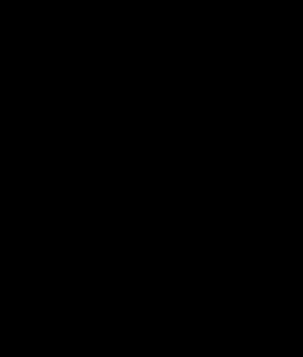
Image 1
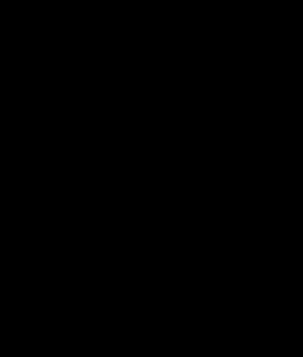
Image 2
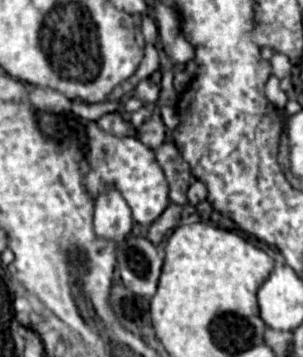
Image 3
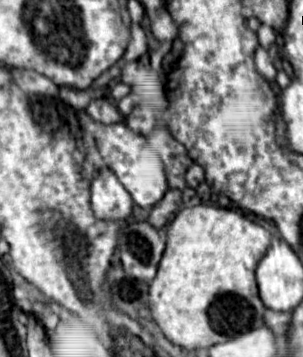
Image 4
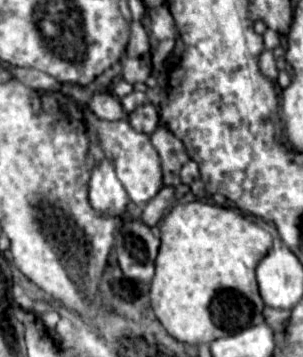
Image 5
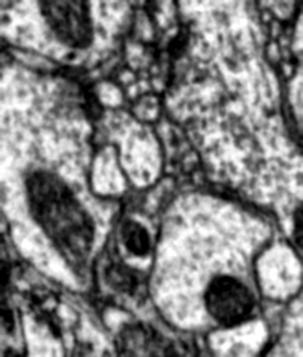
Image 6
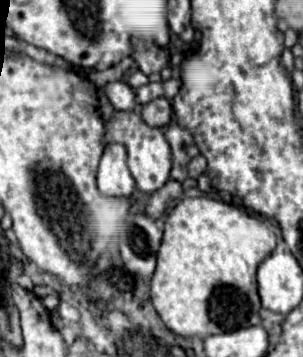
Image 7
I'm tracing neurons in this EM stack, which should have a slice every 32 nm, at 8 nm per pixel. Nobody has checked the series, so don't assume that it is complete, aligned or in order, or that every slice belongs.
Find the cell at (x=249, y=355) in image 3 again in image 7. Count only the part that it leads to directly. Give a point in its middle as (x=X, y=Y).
(x=236, y=353)

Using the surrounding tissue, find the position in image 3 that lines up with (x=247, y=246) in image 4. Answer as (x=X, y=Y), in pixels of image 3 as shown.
(x=249, y=269)

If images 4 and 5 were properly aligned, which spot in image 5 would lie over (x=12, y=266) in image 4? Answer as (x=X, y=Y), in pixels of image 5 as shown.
(x=13, y=263)

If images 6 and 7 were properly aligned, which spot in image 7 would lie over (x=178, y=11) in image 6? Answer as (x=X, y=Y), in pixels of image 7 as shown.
(x=194, y=16)

